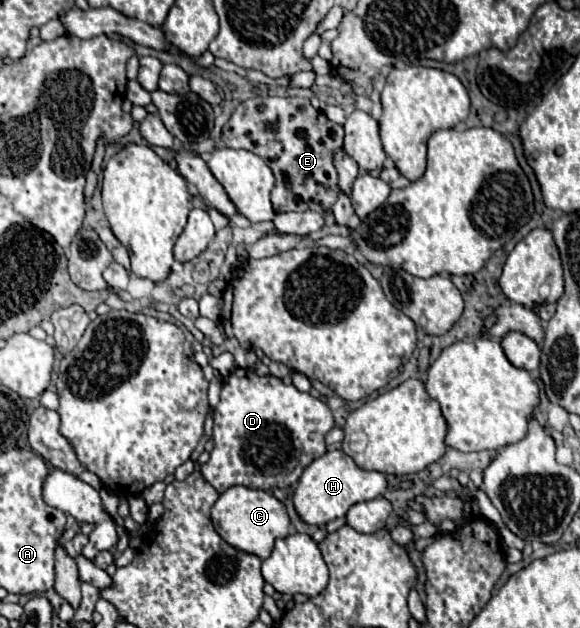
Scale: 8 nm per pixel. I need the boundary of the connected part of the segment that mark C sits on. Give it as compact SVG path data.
M233 486L219 496L211 510L213 522L219 528L219 536L231 546L255 554L259 558L267 558L273 550L275 538L285 538L289 534L289 514L281 500L277 500L271 492L253 490L247 486Z

